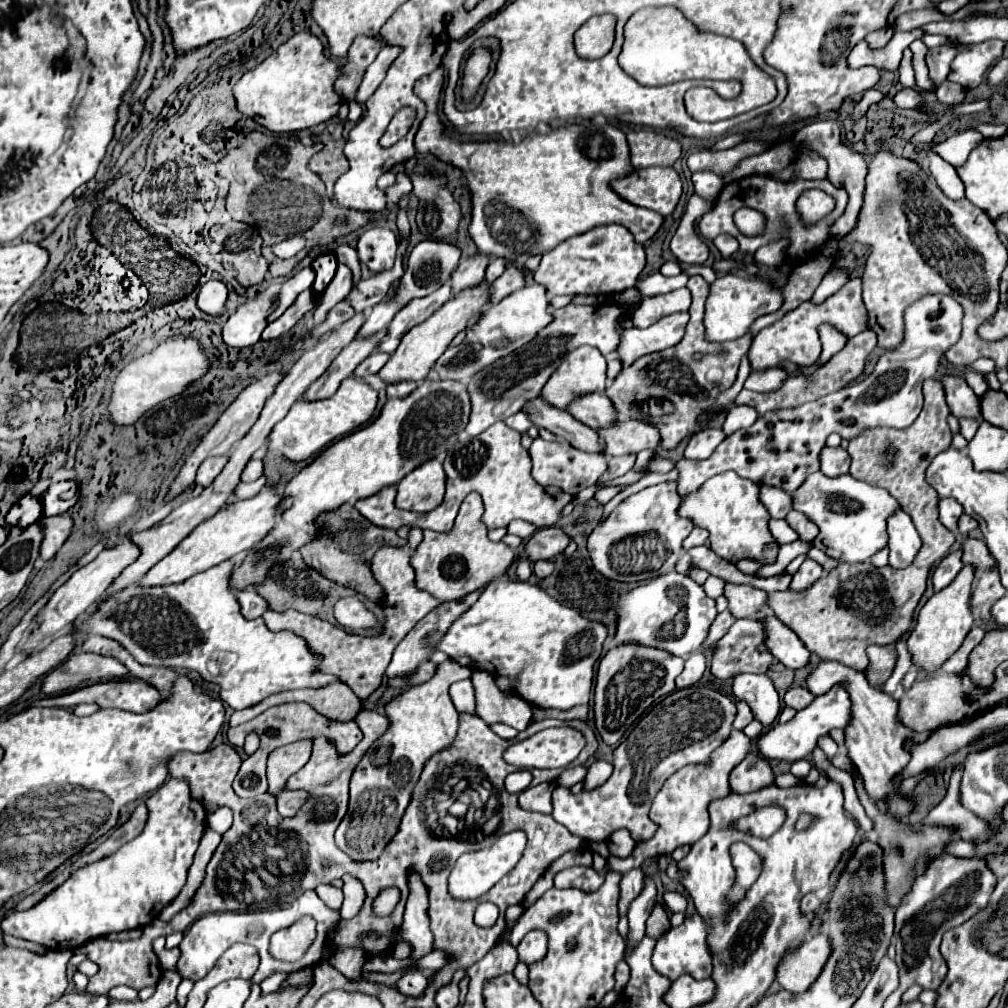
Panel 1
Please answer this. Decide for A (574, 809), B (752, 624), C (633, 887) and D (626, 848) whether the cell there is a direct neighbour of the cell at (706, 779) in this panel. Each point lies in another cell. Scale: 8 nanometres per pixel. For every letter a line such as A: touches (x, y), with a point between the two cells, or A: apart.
A: touches (667, 778)
B: apart
C: touches (632, 868)
D: touches (624, 857)

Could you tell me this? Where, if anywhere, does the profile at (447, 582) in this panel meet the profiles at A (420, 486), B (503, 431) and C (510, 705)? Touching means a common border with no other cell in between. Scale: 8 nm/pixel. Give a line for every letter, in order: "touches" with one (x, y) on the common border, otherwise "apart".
A: apart
B: touches (482, 506)
C: apart

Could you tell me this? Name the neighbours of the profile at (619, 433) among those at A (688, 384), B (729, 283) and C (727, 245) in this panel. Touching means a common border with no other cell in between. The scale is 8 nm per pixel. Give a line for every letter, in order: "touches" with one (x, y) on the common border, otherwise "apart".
A: touches (646, 422)
B: apart
C: apart

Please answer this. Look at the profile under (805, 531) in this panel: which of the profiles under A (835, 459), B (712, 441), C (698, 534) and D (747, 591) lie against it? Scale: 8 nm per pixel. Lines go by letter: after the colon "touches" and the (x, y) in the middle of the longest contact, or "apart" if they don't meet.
A: apart
B: apart
C: apart
D: apart

